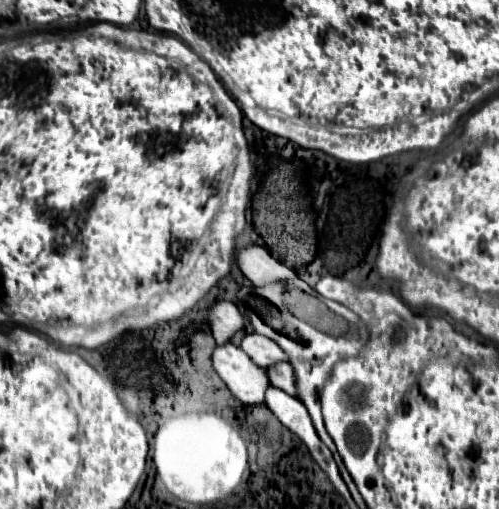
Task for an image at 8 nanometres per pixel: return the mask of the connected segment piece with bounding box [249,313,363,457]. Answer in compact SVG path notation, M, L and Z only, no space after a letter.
M249 313L249 321L255 329L255 333L261 333L269 339L273 339L289 357L289 363L293 365L293 371L295 371L295 385L297 385L297 397L305 403L311 419L313 419L313 425L315 425L315 431L317 435L321 437L321 441L335 453L337 457L337 451L335 451L335 445L331 441L331 437L327 435L325 427L323 427L323 419L321 419L321 405L319 405L319 391L323 389L323 383L325 383L325 377L327 377L327 371L331 371L331 363L337 363L339 359L345 359L345 357L351 357L355 355L355 351L359 351L359 347L363 345L361 337L359 335L329 335L329 333L323 333L315 327L311 327L309 323L293 317L291 313L281 313L277 319L273 319L273 323L267 323L263 321L259 315L251 315Z

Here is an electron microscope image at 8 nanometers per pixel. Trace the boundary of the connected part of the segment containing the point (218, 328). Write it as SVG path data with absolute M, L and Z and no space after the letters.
M215 301L207 309L205 323L209 325L217 343L227 343L235 331L243 329L243 315L239 313L237 305L229 301Z

